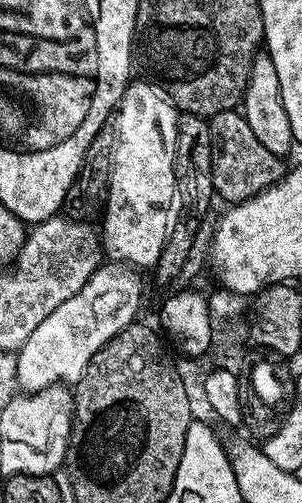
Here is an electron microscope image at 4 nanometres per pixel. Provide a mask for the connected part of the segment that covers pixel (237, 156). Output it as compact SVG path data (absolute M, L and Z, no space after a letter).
M227 110L210 119L209 132L212 135L212 186L217 199L225 198L225 203L245 202L247 198L260 194L266 188L280 181L286 173L285 159L258 142L243 113Z

